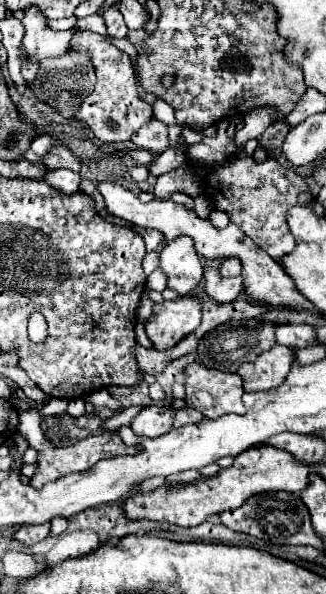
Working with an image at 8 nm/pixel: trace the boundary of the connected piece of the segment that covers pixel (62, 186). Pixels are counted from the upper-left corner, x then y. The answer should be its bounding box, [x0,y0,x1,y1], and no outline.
[45,170,81,194]

